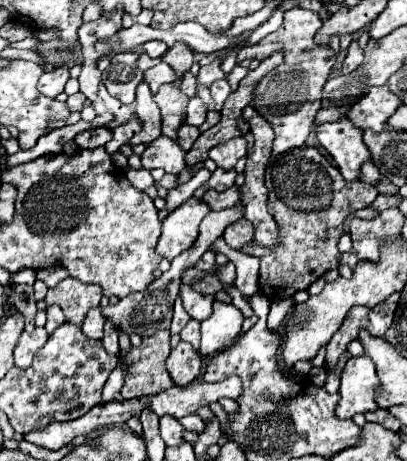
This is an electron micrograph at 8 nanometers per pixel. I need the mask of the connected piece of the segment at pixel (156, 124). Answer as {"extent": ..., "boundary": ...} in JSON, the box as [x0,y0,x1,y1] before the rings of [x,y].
{"extent":[127,82,161,144],"boundary":[[[145,82],[137,86],[137,98],[135,98],[135,114],[141,120],[141,132],[137,132],[127,144],[151,144],[161,134],[161,114],[159,106],[153,100],[153,94]]]}

